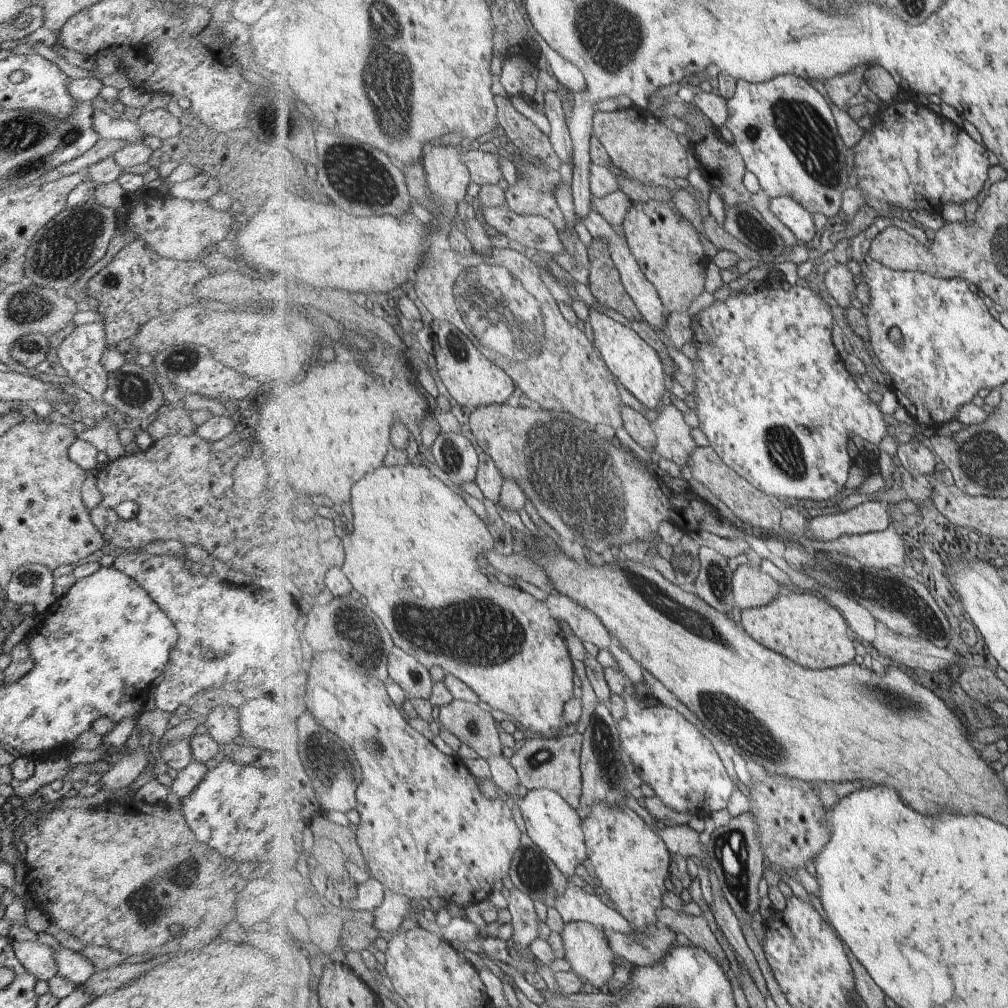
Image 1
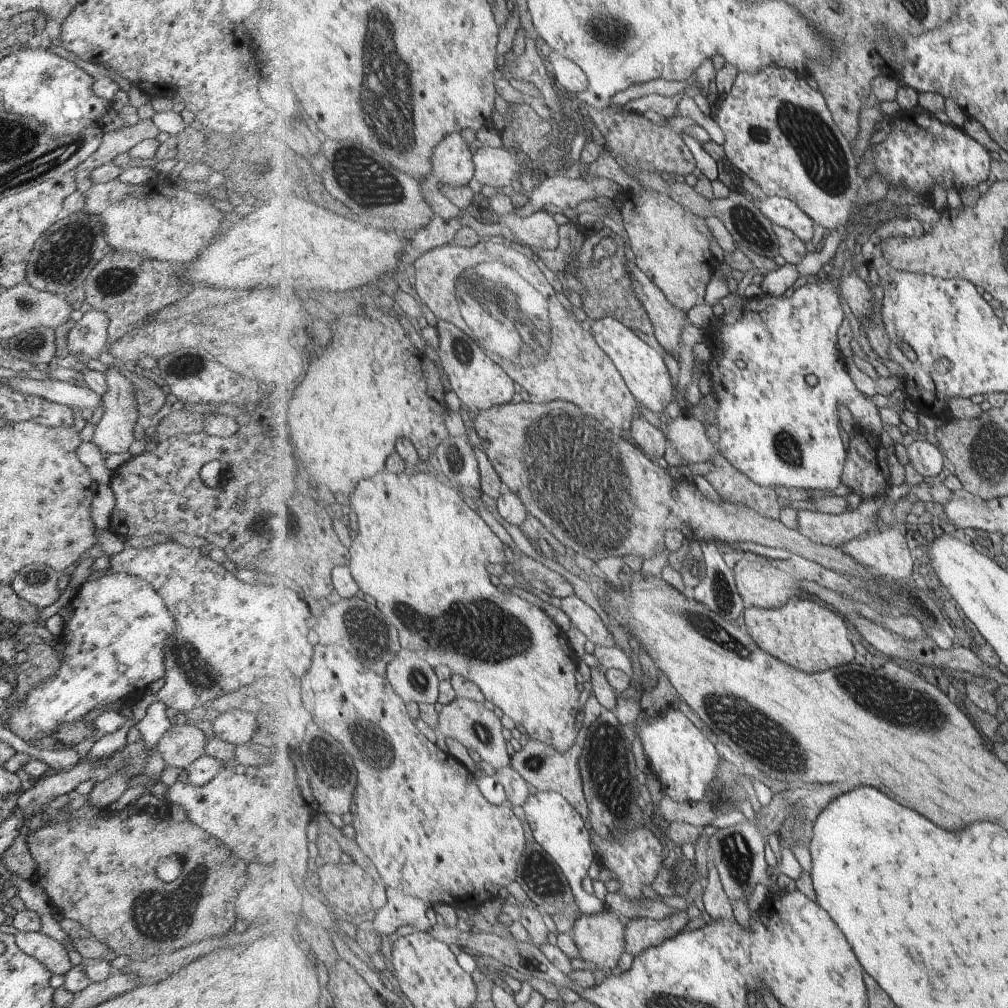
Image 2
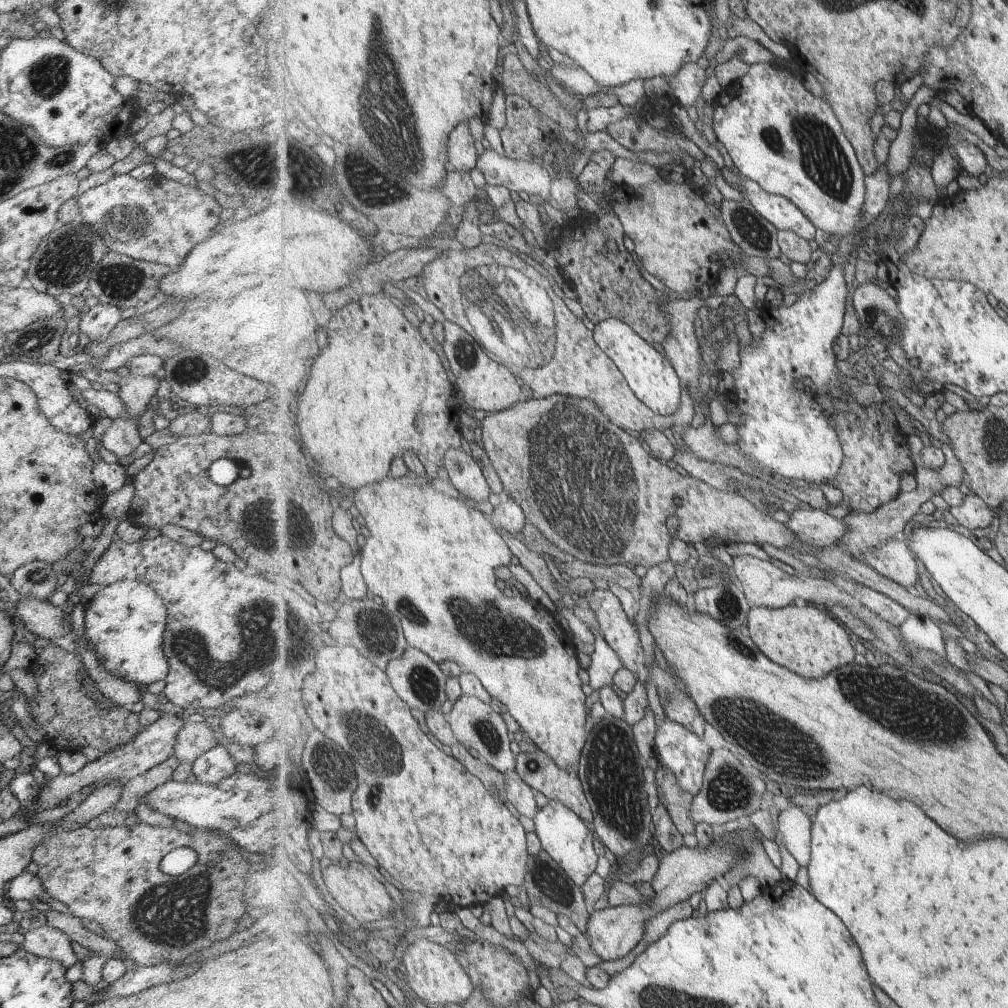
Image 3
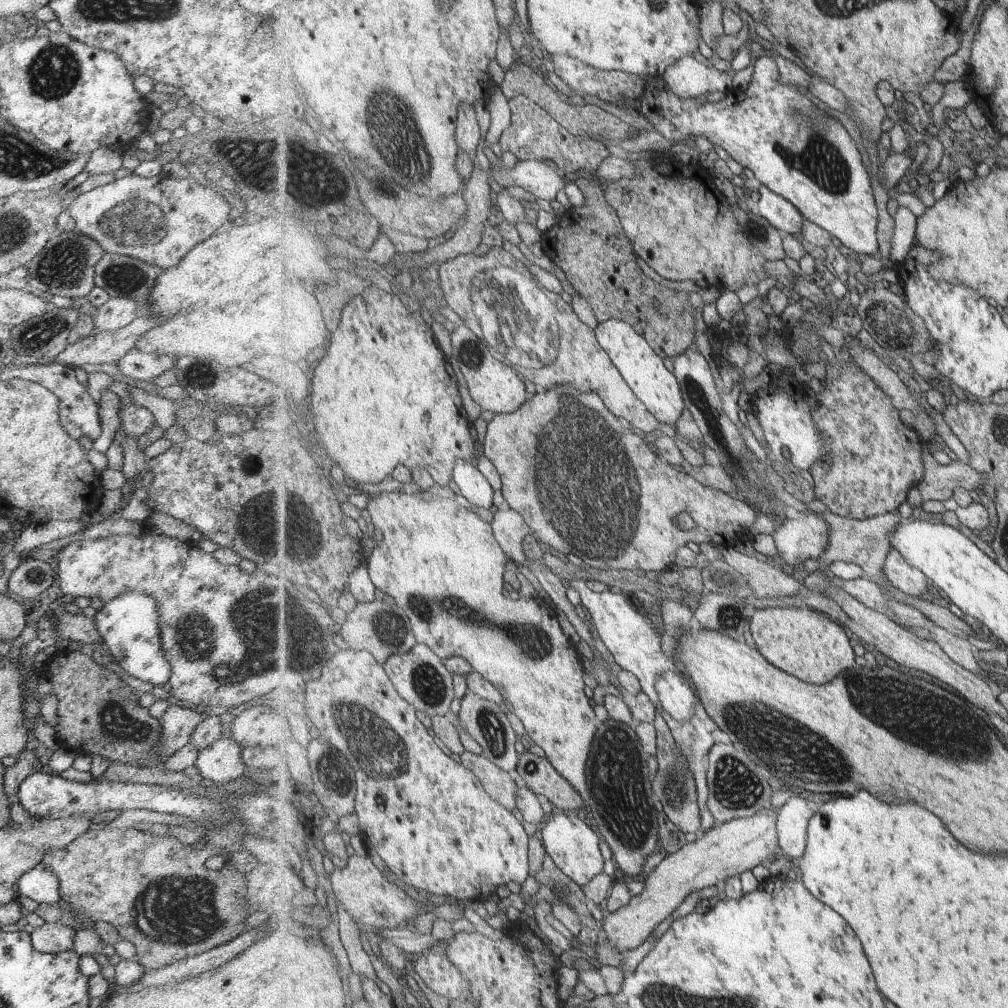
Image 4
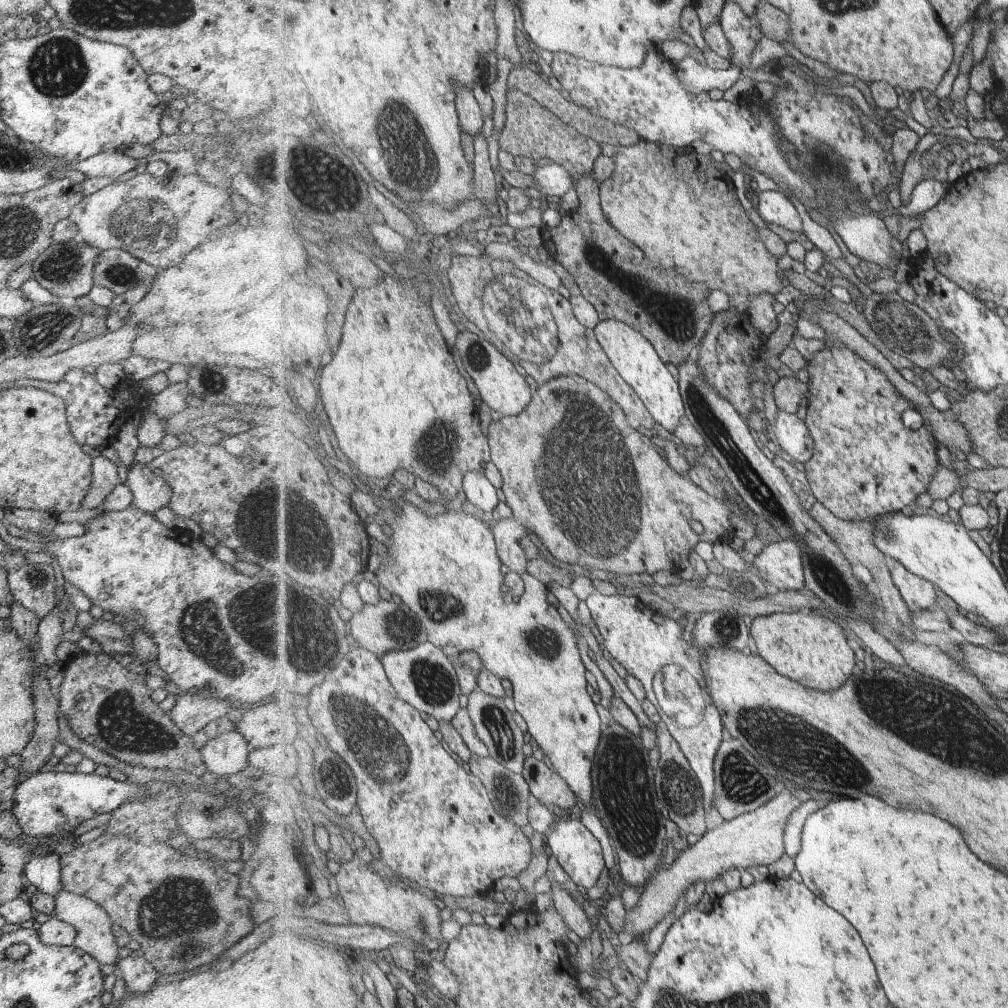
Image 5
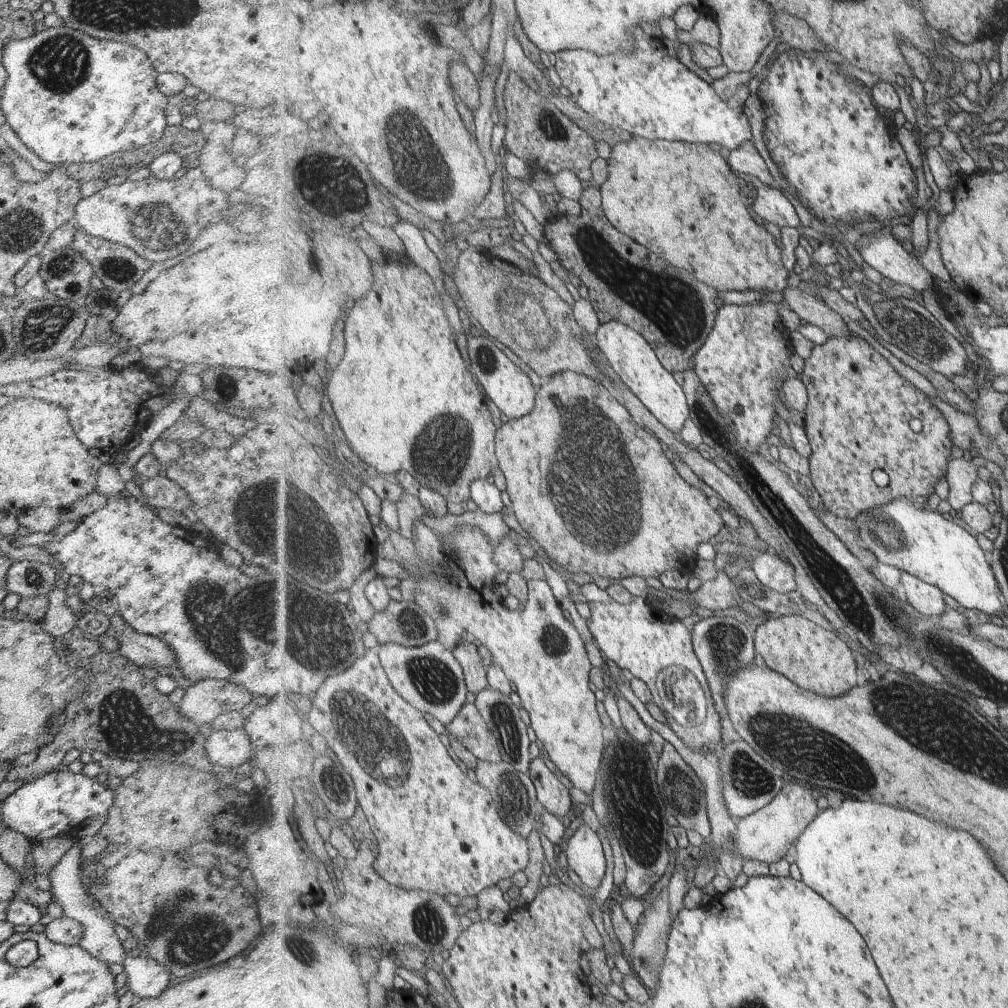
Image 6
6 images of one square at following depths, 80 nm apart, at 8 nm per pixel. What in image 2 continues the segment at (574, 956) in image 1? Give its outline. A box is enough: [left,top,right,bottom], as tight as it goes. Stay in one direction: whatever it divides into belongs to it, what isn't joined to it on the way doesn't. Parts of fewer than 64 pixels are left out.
[572,913,629,979]

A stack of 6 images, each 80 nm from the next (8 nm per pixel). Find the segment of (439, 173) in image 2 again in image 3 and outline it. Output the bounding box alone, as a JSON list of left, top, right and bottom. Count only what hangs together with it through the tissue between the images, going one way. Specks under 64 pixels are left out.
[448,121,477,170]

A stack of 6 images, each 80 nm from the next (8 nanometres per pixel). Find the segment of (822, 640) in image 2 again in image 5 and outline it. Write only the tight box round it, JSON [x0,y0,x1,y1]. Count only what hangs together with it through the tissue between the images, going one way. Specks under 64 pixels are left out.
[750,611,858,690]

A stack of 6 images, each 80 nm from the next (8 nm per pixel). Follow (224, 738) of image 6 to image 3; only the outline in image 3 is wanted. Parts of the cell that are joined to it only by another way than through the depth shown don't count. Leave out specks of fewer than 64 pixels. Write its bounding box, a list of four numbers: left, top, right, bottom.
[192,744,236,784]

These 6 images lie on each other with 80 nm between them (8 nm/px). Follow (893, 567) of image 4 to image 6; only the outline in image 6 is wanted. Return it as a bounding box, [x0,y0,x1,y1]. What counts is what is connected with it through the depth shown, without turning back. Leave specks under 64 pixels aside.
[900,570,949,617]

